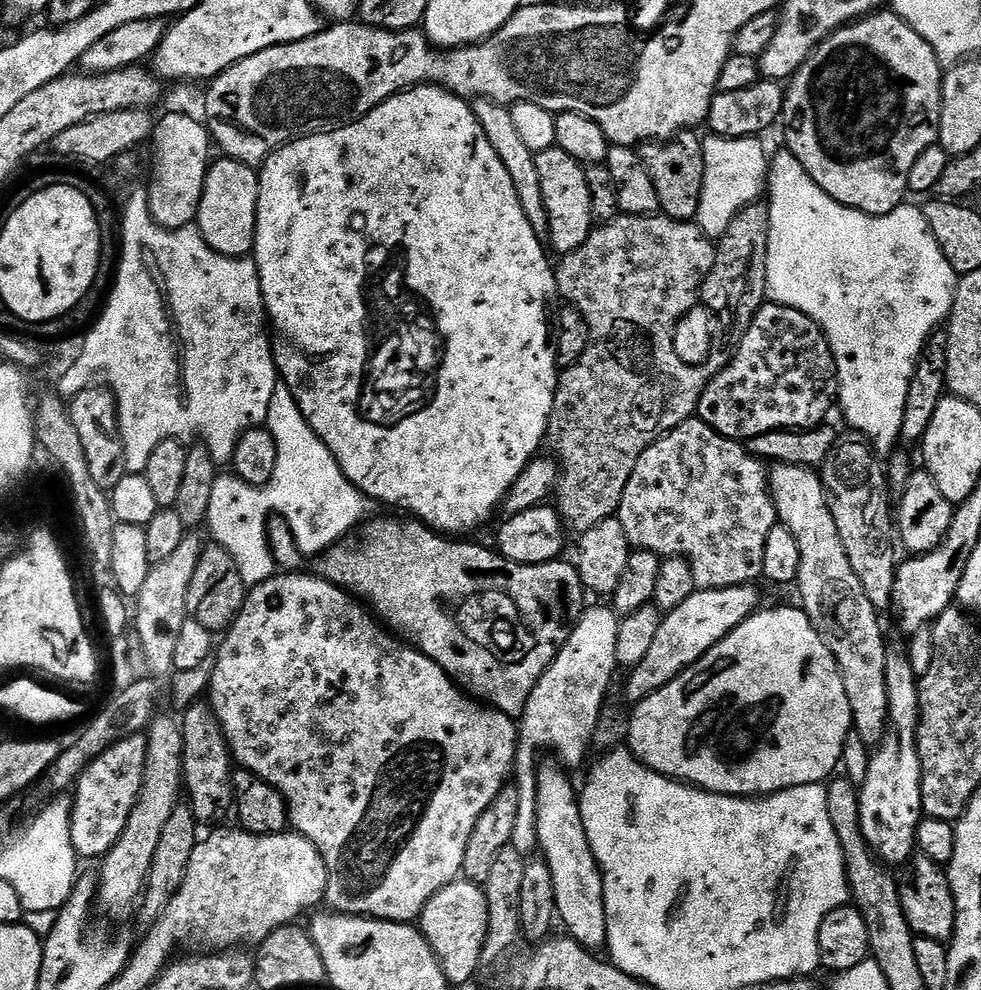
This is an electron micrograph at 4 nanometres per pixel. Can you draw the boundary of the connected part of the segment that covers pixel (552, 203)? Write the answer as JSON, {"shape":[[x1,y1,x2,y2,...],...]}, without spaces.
{"shape":[[551,148,536,153,538,166,538,182,542,186,542,198,546,202,548,215,547,243,552,243,551,251,560,252,561,257,566,257,590,235,594,227,592,211,590,210,590,186,586,186,585,165,578,163,566,150]]}

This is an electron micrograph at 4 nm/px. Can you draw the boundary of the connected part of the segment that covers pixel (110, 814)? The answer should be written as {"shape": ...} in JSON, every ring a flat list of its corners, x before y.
{"shape":[[147,735,128,736,109,746,101,755,89,762,74,785,76,797,71,797,72,821,70,838,77,857,99,861,118,842,126,822,134,810,142,790,146,766]]}

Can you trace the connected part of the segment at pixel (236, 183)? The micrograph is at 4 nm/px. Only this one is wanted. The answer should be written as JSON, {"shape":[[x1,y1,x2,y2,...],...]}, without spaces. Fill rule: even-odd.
{"shape":[[213,159,208,165,206,182,202,190,202,202,196,211,195,227,215,252,223,256,244,258,253,251,256,242,256,211,260,193,260,177,257,169,241,160]]}

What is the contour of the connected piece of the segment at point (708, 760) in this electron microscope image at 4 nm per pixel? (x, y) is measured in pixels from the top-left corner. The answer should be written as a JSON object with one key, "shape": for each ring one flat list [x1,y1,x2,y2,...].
{"shape":[[803,607,768,608,753,612,749,620,744,620,722,642,714,645,696,664,691,664,678,678,671,680,662,690,650,694,645,700,639,701,630,712,629,734,626,741,631,755,642,761,647,768,658,774,669,776,681,784,691,784,693,788,702,788,705,792,722,794,723,796,746,796,759,798,773,796,775,792,790,790,794,786,810,786,824,784,833,775,832,772,841,767,844,759,844,743,848,733,853,731,850,698,846,698,846,686,842,682,842,673,834,654,822,642,818,630,810,622]]}

